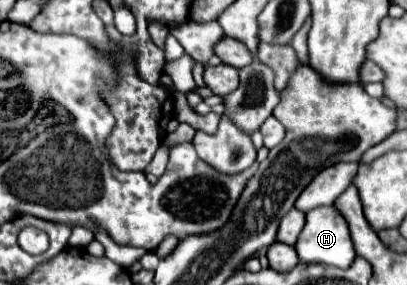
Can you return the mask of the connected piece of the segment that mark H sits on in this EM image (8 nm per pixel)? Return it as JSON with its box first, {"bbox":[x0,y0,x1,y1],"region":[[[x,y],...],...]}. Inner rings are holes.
{"bbox":[296,207,354,269],"region":[[[322,207],[306,213],[306,225],[296,241],[296,253],[302,263],[322,263],[348,269],[354,261],[354,247],[344,217],[334,207]]]}

